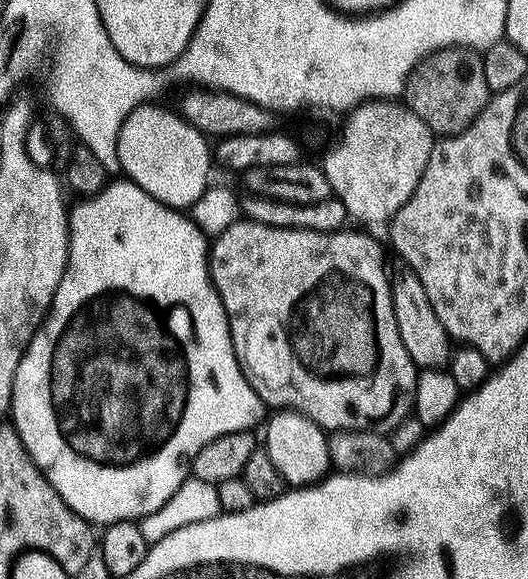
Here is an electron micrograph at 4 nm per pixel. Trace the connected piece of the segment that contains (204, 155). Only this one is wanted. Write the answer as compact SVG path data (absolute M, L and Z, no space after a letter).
M147 102L124 122L120 128L118 161L125 179L140 186L140 190L156 198L156 202L169 208L190 210L211 191L212 144L177 111L169 112L158 106L157 103Z

